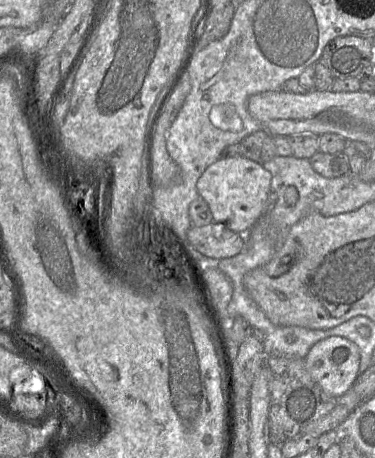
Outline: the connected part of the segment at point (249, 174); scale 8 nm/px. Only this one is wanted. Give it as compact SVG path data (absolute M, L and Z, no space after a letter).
M242 155L220 157L211 164L197 181L197 191L208 204L213 223L247 234L265 214L265 203L271 190L272 175L261 163Z

